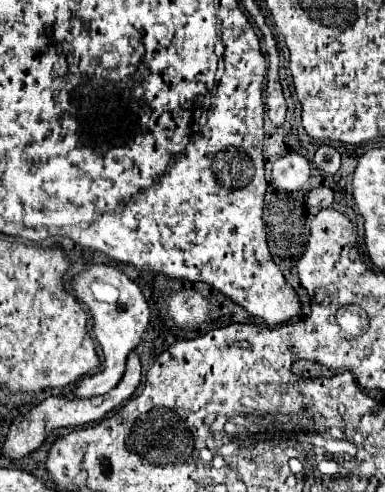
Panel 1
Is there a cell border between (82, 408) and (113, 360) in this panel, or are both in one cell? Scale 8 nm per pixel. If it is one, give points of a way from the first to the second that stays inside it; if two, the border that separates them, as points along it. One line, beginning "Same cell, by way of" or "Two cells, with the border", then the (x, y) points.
Two cells, with the border (66, 396), (70, 399), (89, 399), (90, 397), (109, 393), (122, 380), (126, 372), (128, 357), (135, 352)

